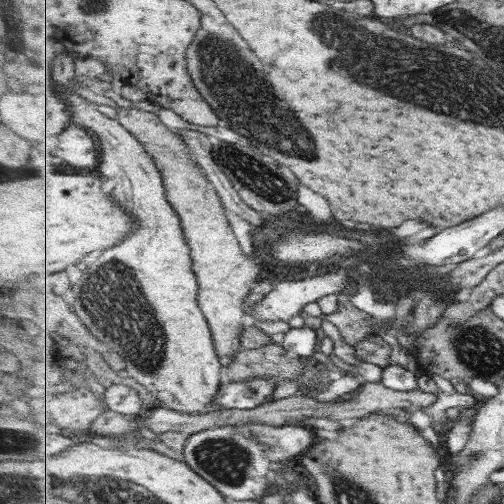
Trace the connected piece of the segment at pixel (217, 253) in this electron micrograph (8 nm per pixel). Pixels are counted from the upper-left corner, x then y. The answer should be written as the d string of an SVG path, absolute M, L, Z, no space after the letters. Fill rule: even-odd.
M117 107L117 119L154 158L162 171L162 178L168 192L168 200L182 218L182 228L192 250L193 271L199 285L199 306L202 307L209 326L219 360L223 366L231 363L241 344L241 333L248 322L243 312L243 303L251 298L247 282L259 276L258 260L241 253L239 240L225 216L226 210L214 184L201 172L201 166L194 160L188 144L175 131L167 128L155 113L136 108Z

